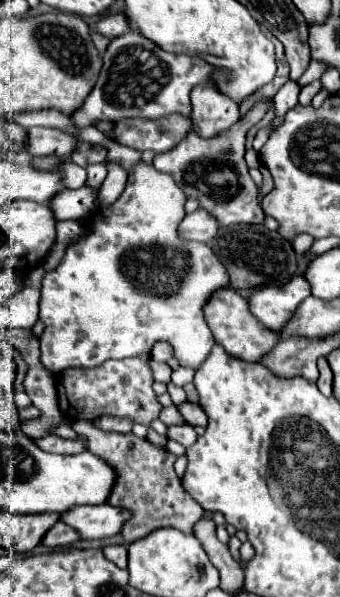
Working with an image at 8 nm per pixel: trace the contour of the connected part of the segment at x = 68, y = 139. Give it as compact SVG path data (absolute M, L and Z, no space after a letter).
M33 127L33 129L29 129L27 135L29 135L27 151L31 155L69 157L79 143L79 139L73 133L53 129L53 127Z

